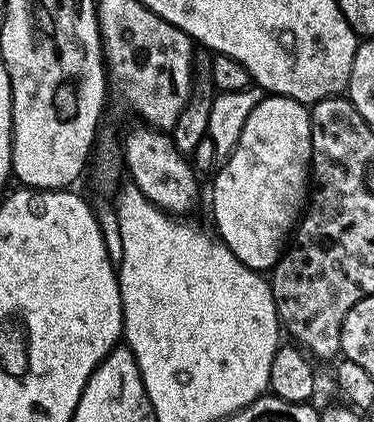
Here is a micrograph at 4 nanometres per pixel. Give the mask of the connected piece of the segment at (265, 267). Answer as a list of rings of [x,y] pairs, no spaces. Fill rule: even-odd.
[[[266,94],[255,109],[248,114],[247,121],[244,122],[244,128],[240,131],[239,141],[236,142],[235,148],[225,163],[217,169],[218,177],[214,180],[214,224],[218,227],[217,235],[222,243],[228,246],[228,250],[232,250],[232,254],[236,254],[236,258],[240,262],[244,262],[244,266],[248,266],[254,272],[266,274],[273,269],[274,265],[282,258],[282,253],[287,247],[288,241],[291,239],[292,233],[295,231],[296,225],[303,215],[304,205],[308,200],[308,181],[311,179],[310,171],[310,155],[312,154],[312,130],[310,129],[310,109],[307,105],[296,102],[287,96],[275,96]]]

